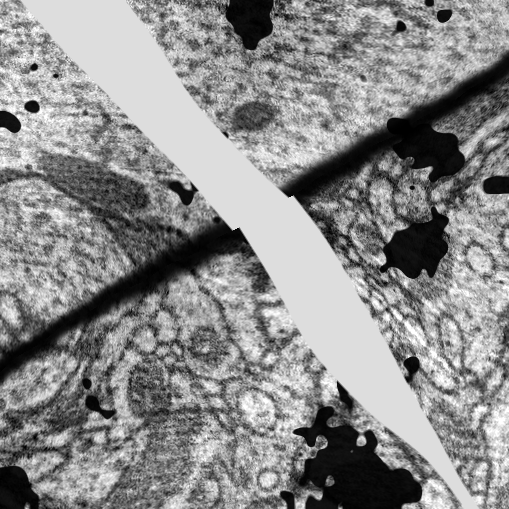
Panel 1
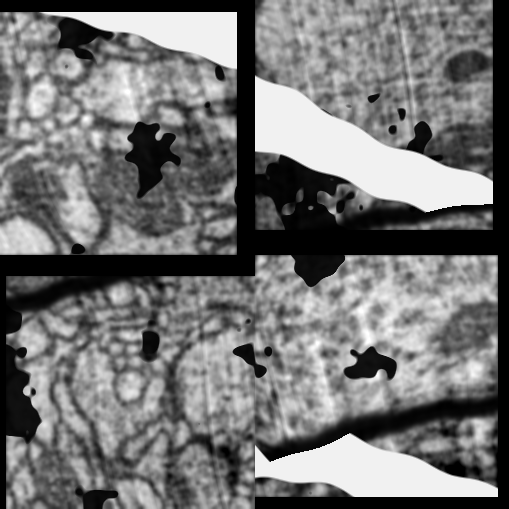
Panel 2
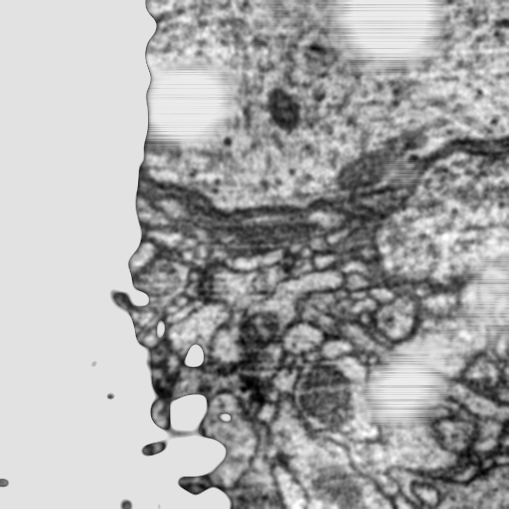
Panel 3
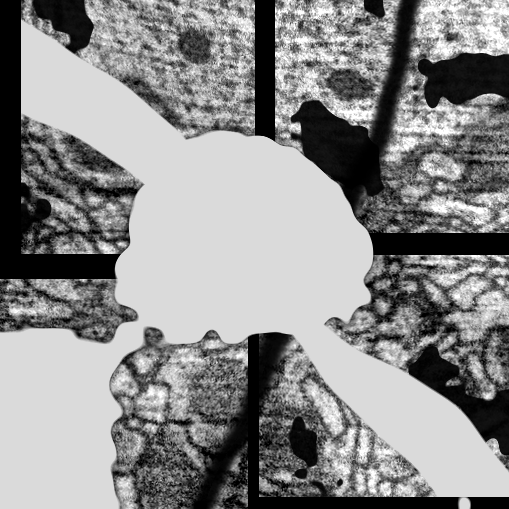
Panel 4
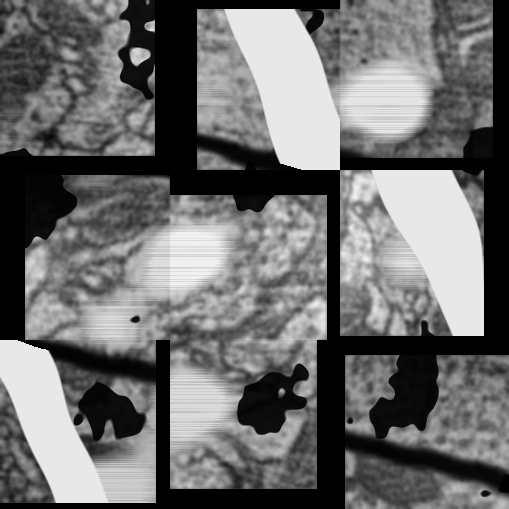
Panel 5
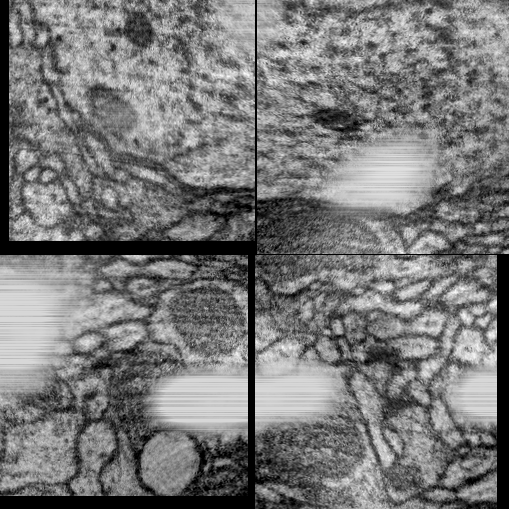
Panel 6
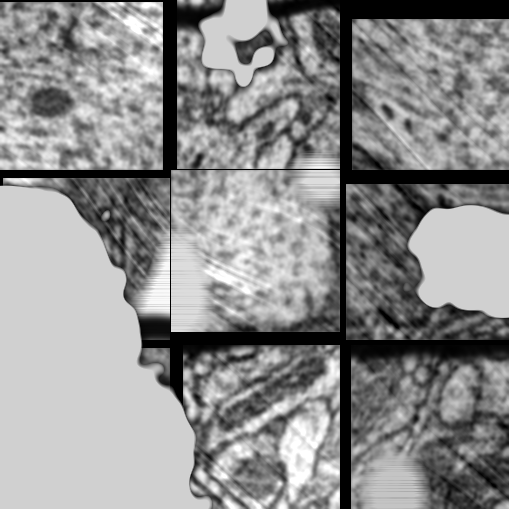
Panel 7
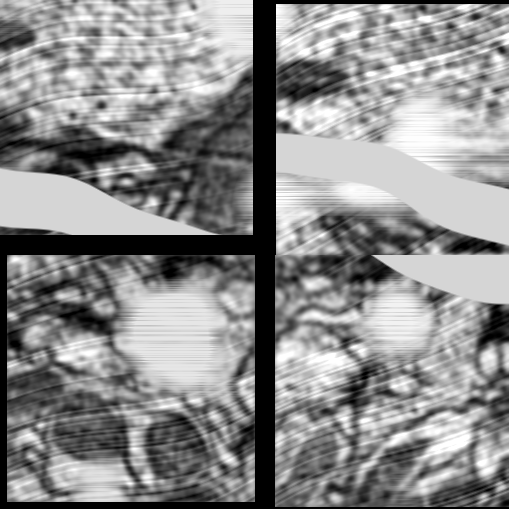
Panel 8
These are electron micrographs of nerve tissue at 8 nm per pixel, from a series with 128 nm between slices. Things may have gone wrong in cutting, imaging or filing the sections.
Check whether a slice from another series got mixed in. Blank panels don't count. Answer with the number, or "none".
none

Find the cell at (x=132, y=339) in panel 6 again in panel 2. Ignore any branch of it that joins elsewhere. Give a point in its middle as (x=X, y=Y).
(x=40, y=97)

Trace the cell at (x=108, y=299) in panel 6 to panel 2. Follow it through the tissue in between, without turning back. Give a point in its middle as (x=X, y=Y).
(x=123, y=92)

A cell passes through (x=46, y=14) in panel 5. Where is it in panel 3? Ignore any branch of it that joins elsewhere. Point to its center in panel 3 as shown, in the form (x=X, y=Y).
(x=264, y=321)

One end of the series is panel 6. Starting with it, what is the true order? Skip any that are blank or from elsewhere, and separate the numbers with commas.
6, 4, 2, 8, 7, 3, 1, 5

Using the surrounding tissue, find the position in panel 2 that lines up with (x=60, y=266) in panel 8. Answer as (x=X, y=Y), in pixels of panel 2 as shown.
(x=438, y=438)

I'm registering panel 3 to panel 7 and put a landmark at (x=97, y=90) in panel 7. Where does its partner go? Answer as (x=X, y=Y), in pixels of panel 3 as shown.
(x=231, y=71)

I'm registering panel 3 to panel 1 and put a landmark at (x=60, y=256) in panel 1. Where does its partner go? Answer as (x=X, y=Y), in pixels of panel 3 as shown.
(x=435, y=228)

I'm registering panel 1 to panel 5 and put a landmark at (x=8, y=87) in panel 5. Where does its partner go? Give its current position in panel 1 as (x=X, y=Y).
(x=182, y=436)

